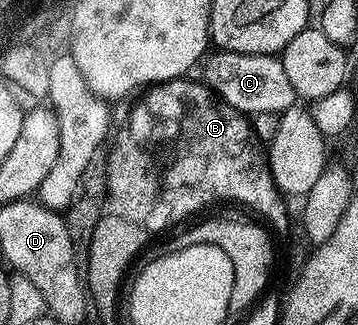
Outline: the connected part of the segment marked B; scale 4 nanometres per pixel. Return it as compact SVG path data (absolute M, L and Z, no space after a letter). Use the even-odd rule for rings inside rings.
M191 78L163 80L160 84L147 87L145 89L144 95L141 97L142 101L148 102L148 104L150 104L150 108L154 110L154 114L158 114L158 118L166 118L166 120L164 120L164 126L174 126L174 128L176 128L176 126L180 126L180 130L182 130L182 132L186 132L186 130L190 132L190 180L188 180L188 184L186 184L186 182L184 182L184 176L182 176L182 184L184 184L184 188L182 188L181 197L184 198L184 201L179 200L180 210L176 215L174 215L173 219L178 222L185 221L187 217L190 216L191 212L196 211L197 208L201 208L201 210L205 209L207 204L209 204L211 201L211 197L223 196L228 202L234 203L235 200L236 203L247 204L247 206L250 207L252 211L259 212L259 214L263 216L261 219L265 221L265 223L269 225L269 227L273 229L275 233L277 233L276 231L287 231L286 233L289 233L291 231L290 224L292 224L292 217L286 213L286 201L284 199L284 193L279 190L279 188L276 186L276 182L272 178L267 149L264 147L263 141L259 140L258 135L254 132L254 126L251 117L238 109L234 109L232 105L226 104L225 101L223 101L221 97L219 97L217 93L213 91L213 89L207 87L205 83L199 82L197 80L197 84L196 81L190 79Z

